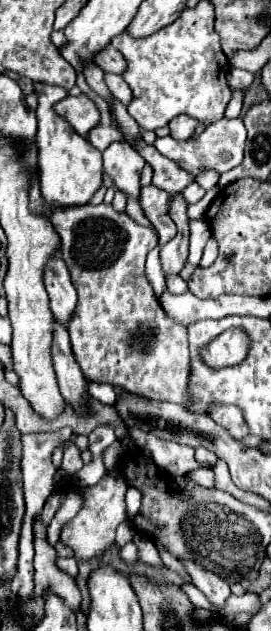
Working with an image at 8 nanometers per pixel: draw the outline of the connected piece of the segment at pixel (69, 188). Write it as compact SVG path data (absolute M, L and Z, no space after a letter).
M38 83L34 85L34 91L38 93L38 133L36 133L36 145L38 145L38 161L40 161L40 189L42 197L52 207L78 207L88 205L94 193L102 187L102 153L94 149L88 139L80 137L62 117L52 113L54 103L64 99L68 93L54 85Z

